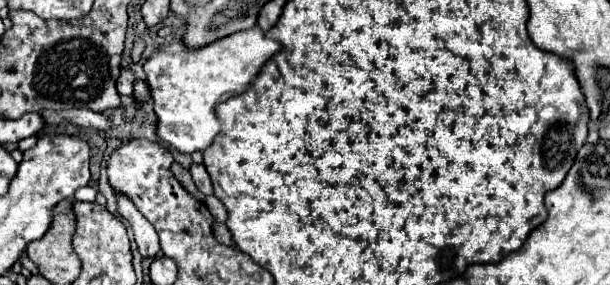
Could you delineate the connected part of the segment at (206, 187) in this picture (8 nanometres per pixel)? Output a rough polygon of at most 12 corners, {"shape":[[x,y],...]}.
{"shape":[[192,164],[190,174],[204,196],[214,188],[202,164]]}

